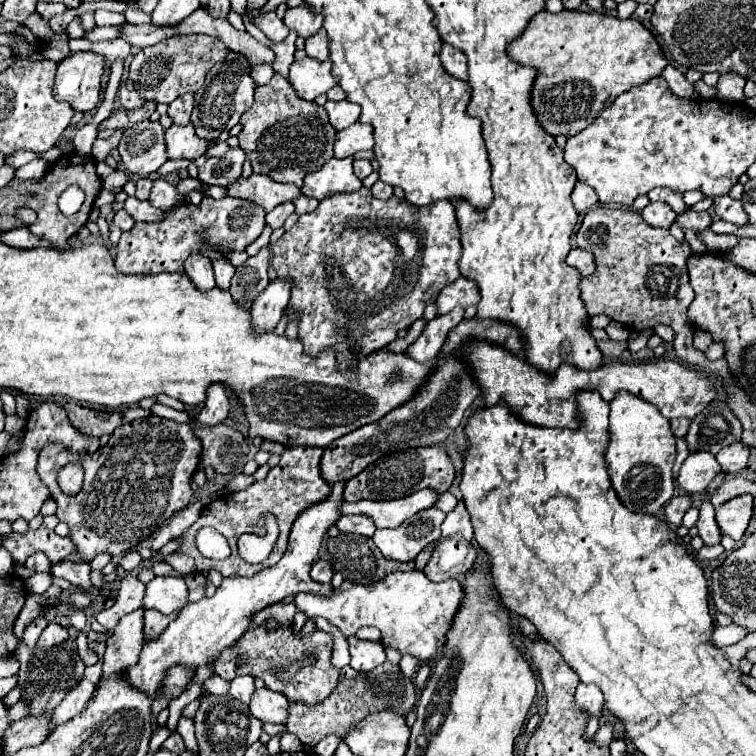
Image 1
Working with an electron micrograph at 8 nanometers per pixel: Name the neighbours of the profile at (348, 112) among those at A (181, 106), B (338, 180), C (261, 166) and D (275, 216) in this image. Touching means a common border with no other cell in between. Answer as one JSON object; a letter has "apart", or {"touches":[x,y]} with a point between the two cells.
{"A":"apart","B":"apart","C":{"touches":[328,119]},"D":"apart"}

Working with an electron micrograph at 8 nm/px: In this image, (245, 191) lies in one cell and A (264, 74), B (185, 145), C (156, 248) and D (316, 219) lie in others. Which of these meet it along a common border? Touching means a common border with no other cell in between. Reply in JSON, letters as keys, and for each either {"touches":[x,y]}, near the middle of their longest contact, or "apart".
{"A":"apart","B":"apart","C":{"touches":[248,200]},"D":"apart"}

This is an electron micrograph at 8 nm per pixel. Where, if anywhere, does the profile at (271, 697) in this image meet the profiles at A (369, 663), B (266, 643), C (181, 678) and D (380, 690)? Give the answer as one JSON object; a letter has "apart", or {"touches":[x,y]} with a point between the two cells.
{"A":"apart","B":{"touches":[278,692]},"C":"apart","D":{"touches":[288,712]}}

